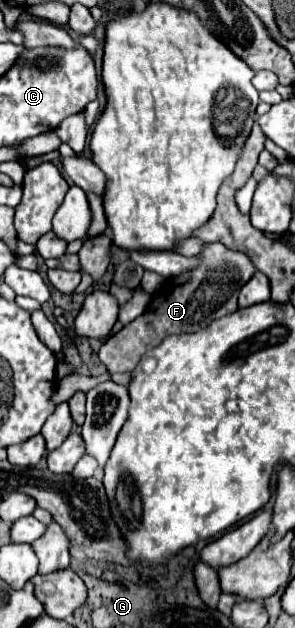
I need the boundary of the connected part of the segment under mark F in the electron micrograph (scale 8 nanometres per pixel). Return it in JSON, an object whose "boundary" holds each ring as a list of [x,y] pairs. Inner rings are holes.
{"boundary":[[[208,243],[198,257],[200,263],[194,269],[166,279],[162,287],[152,295],[148,309],[102,343],[98,355],[110,373],[132,371],[138,365],[140,357],[146,351],[154,349],[166,335],[194,333],[238,309],[238,291],[242,285],[246,285],[246,281],[250,281],[256,271],[248,255],[230,251],[222,243]]]}

